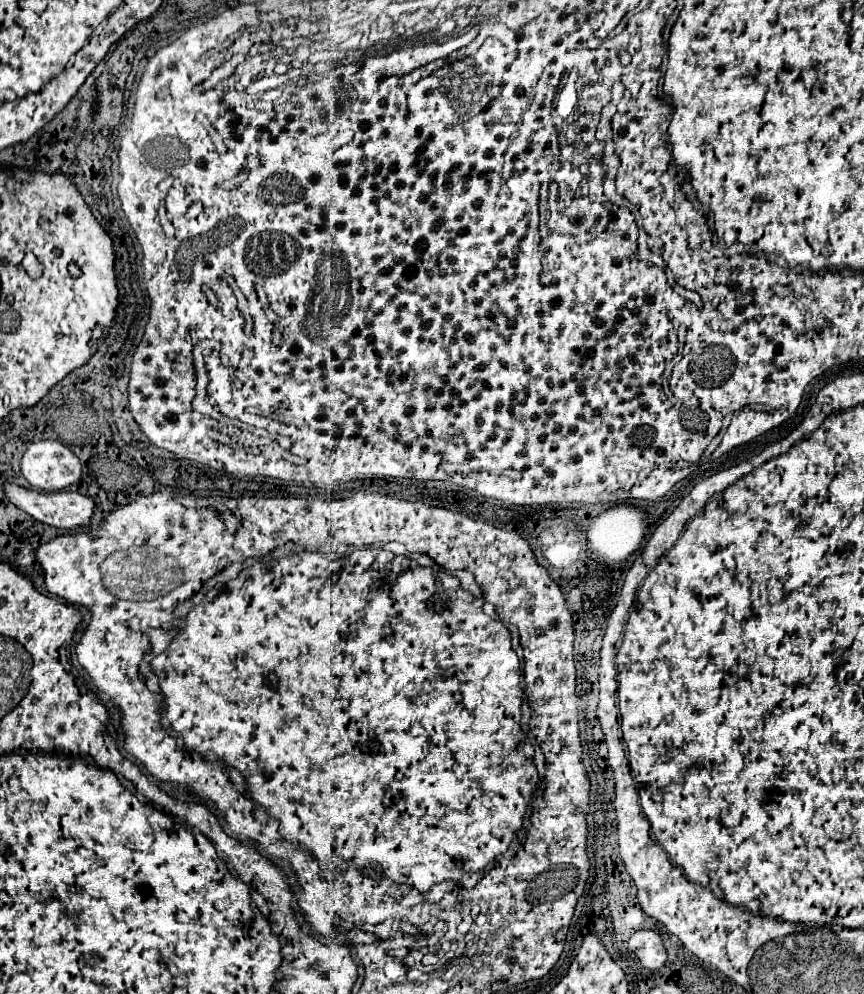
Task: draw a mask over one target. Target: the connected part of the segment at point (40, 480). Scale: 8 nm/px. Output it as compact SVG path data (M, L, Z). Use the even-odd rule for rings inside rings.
M58 440L32 442L22 456L22 476L38 490L54 492L80 480L80 460Z

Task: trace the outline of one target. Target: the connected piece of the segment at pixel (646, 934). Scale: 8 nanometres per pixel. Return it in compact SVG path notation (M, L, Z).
M652 930L634 932L628 940L628 948L636 954L642 966L652 972L660 970L666 964L666 948L658 932L652 932Z

